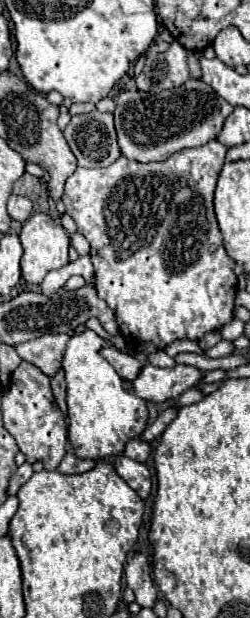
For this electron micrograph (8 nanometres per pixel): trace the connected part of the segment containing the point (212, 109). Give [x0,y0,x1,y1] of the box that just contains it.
[115,79,233,163]

